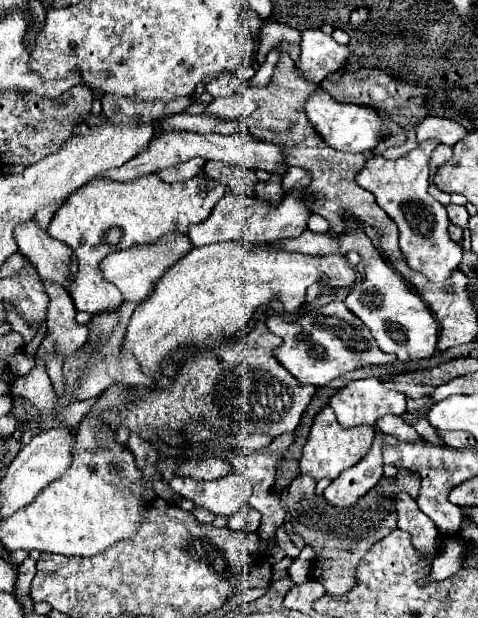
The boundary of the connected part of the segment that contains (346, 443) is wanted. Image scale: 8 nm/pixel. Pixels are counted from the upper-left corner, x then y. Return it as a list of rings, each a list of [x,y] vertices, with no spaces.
[[[327,406],[325,410],[321,410],[315,416],[309,440],[303,446],[303,456],[301,456],[301,462],[299,462],[299,470],[301,470],[301,474],[307,474],[307,476],[311,476],[315,480],[321,480],[321,478],[331,478],[333,480],[343,470],[355,466],[367,454],[367,450],[371,448],[373,440],[375,440],[375,428],[373,426],[343,428],[337,422],[331,406]]]

